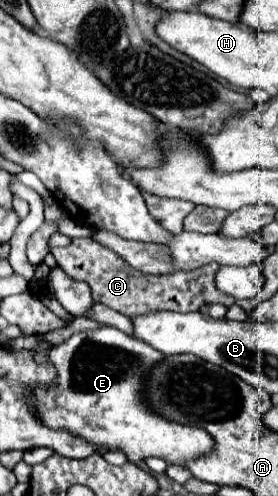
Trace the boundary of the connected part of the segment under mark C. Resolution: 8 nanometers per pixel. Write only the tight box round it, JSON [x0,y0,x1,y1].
[52,237,236,317]

